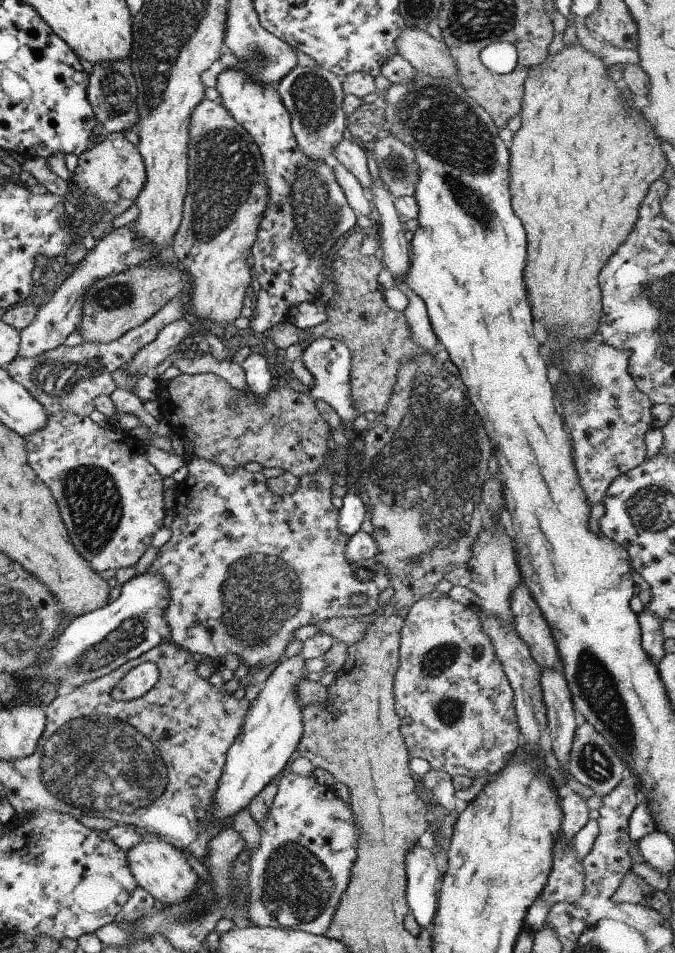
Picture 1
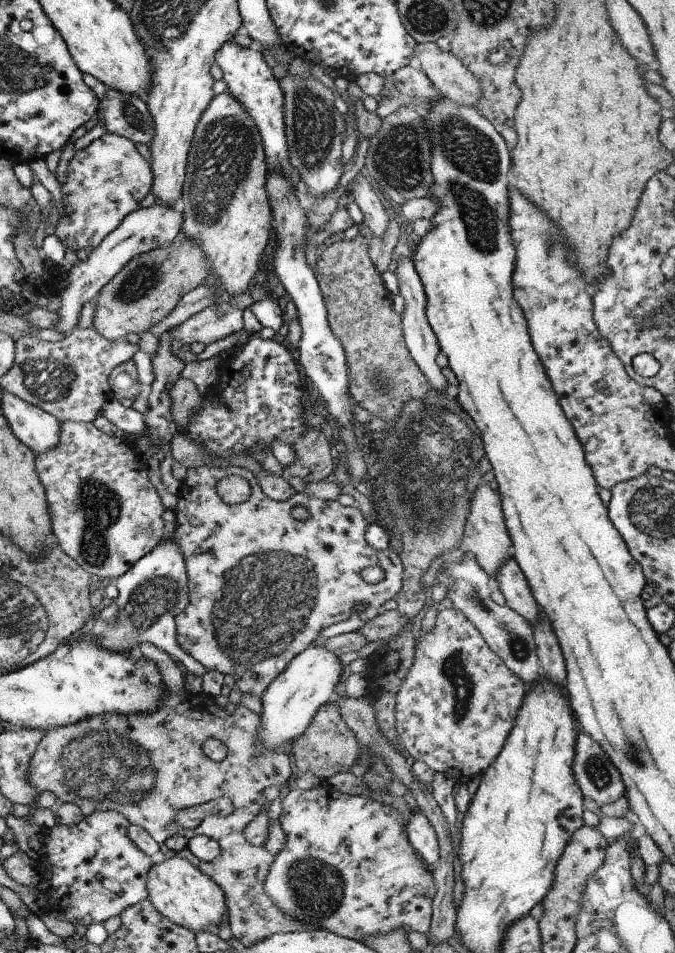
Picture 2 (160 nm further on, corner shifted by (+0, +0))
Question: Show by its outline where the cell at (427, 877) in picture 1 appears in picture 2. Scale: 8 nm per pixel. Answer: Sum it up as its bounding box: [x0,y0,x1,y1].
[404,809,438,870]

